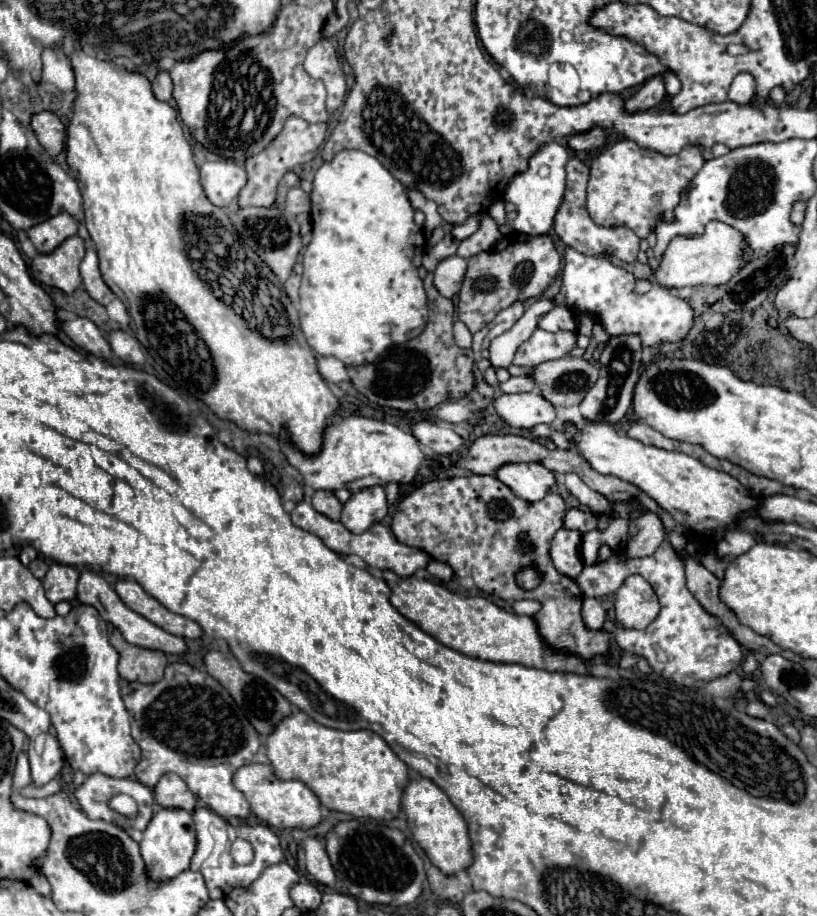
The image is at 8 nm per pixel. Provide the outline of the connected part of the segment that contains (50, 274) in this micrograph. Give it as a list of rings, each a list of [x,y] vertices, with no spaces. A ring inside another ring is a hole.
[[[70,236],[64,244],[60,244],[54,252],[50,254],[38,254],[32,260],[32,276],[52,288],[60,288],[66,294],[72,294],[80,284],[80,262],[84,258],[84,242],[82,238]]]

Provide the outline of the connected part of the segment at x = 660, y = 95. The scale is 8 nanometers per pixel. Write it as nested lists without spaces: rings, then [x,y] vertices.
[[[660,76],[650,78],[634,96],[630,96],[624,102],[624,110],[634,114],[634,112],[642,112],[642,110],[650,110],[654,106],[658,106],[664,100],[666,92],[664,92],[664,82]]]

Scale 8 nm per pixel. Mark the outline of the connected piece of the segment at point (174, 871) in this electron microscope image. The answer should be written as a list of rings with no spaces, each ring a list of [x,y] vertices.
[[[164,808],[154,814],[148,828],[144,830],[144,838],[140,842],[140,854],[146,864],[146,876],[152,882],[168,882],[176,878],[180,872],[188,870],[190,858],[196,848],[196,832],[192,814],[178,808]]]

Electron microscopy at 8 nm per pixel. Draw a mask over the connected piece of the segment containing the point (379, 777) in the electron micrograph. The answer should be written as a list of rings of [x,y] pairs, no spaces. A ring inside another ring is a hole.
[[[294,712],[268,736],[266,750],[278,778],[302,780],[328,810],[380,822],[396,818],[402,810],[402,794],[410,782],[408,766],[372,730],[334,730]]]

